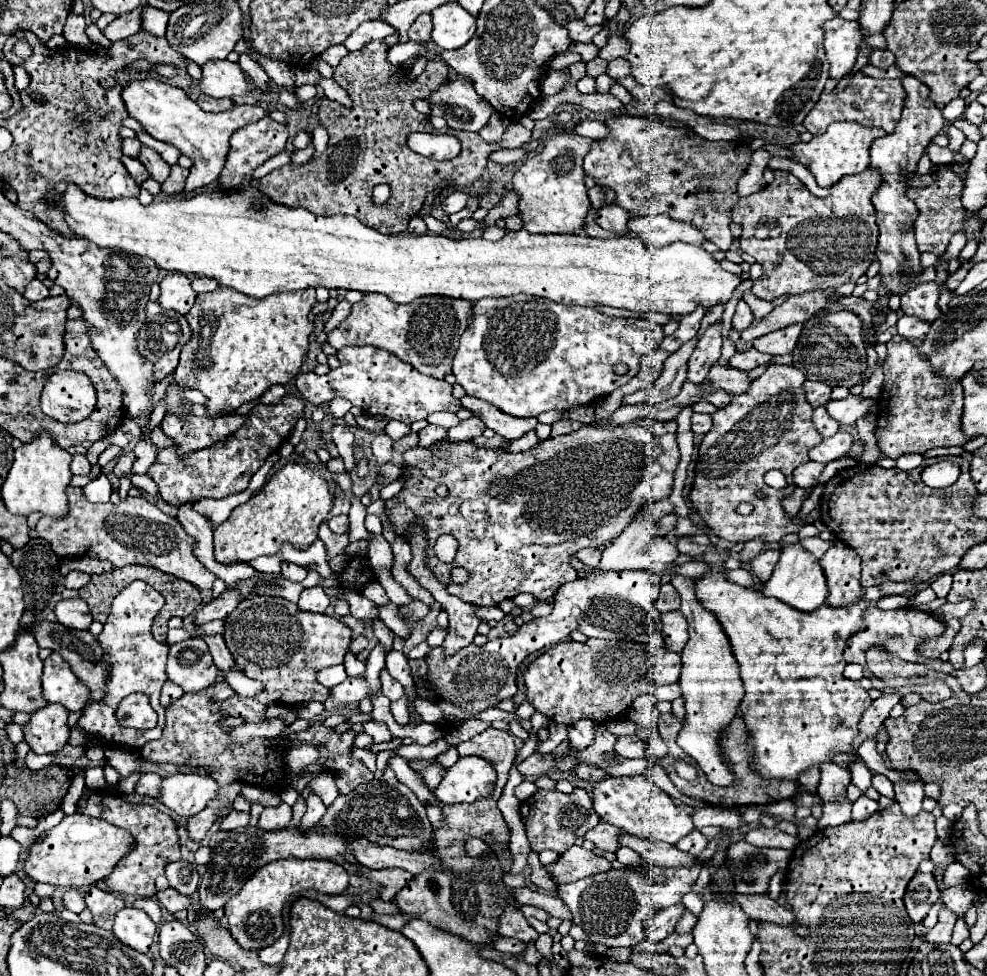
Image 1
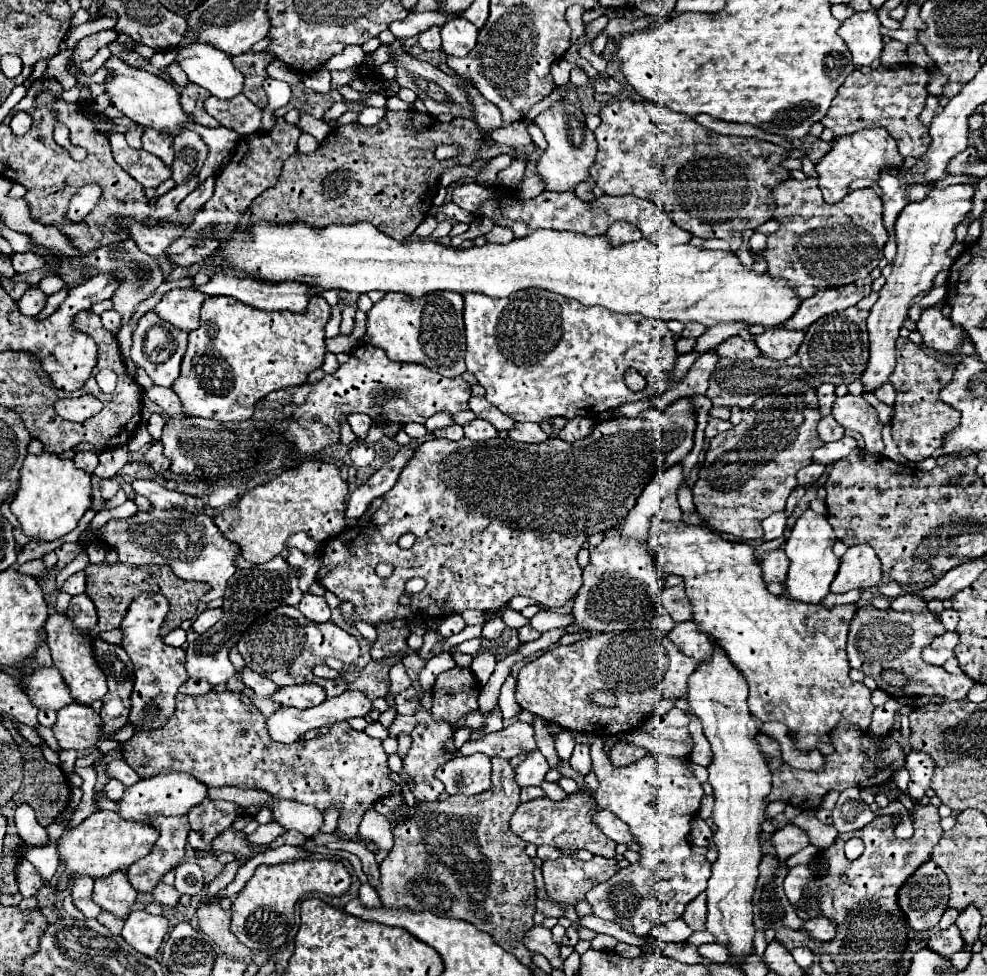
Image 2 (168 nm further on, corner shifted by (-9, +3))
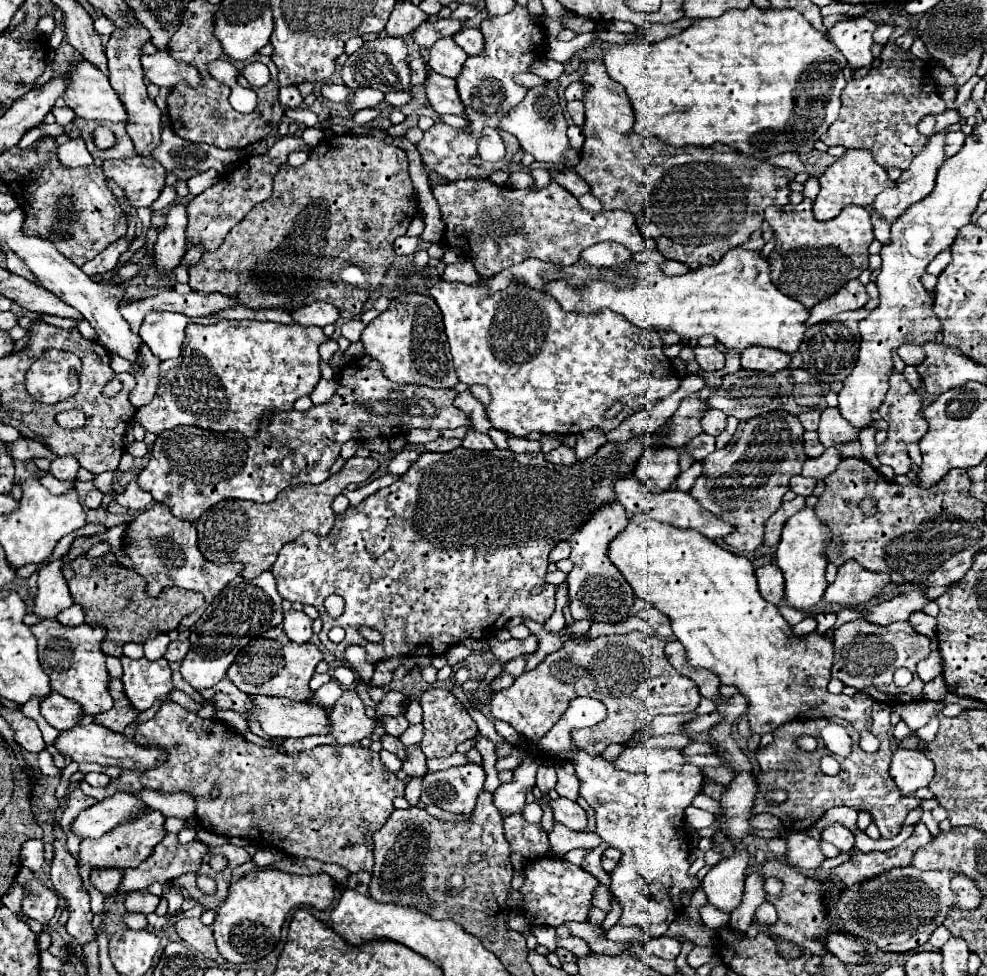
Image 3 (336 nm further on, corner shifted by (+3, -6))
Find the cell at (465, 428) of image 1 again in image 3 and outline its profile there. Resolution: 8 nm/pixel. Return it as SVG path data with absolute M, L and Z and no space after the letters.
M468 429L468 431L466 431L466 437L462 439L462 447L466 447L466 449L476 449L476 451L492 451L496 445L492 443L492 439L490 439L488 435Z

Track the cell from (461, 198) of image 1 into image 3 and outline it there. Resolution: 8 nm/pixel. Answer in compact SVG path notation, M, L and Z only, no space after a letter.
M466 179L466 181L454 181L446 185L434 185L432 193L440 205L440 213L446 225L444 233L444 245L446 247L460 247L464 255L470 255L476 269L484 277L492 277L500 273L502 269L516 265L528 257L538 257L542 261L552 261L560 265L572 265L578 261L580 253L596 243L602 241L616 241L630 249L632 253L642 253L648 249L656 249L656 243L644 239L640 235L640 229L636 227L636 219L628 211L586 211L580 207L578 199L570 195L564 187L558 183L550 183L548 187L536 191L536 189L512 189L512 187L498 187L490 183L488 179Z

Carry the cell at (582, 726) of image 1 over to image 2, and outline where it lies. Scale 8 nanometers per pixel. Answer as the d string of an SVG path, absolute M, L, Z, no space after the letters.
M576 744L572 758L570 758L570 766L580 774L586 776L590 772L590 758L588 758L588 746L584 744Z

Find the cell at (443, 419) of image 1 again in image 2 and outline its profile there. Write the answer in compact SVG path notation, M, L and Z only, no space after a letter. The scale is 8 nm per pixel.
M440 412L440 414L434 414L434 416L430 416L428 420L426 420L426 430L428 430L428 434L432 434L434 430L438 430L438 428L444 428L444 426L448 426L448 424L452 424L452 418L450 418L450 414L444 414L444 412Z

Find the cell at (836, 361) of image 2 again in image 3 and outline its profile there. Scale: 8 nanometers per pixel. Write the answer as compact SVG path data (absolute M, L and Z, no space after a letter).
M856 309L850 313L838 315L834 321L822 321L806 329L804 341L800 345L800 355L804 361L804 369L814 377L824 383L832 381L842 381L852 367L856 365L856 355L858 355L858 343L860 343L860 333L858 333L858 321L868 315L866 309Z

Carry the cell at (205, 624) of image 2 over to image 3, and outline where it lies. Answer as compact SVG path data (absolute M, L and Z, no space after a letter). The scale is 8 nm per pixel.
M186 639L186 641L172 641L170 645L168 645L168 649L166 649L166 653L164 653L164 657L168 659L168 661L180 661L180 659L184 659L184 655L188 653L188 647L190 647L190 641Z

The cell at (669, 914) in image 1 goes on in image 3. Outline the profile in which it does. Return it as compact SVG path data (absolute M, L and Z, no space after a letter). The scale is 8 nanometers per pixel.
M662 935L662 937L650 937L646 943L646 949L656 955L656 957L662 957L662 959L676 959L680 949L682 949L682 943L674 937L668 937L668 935Z

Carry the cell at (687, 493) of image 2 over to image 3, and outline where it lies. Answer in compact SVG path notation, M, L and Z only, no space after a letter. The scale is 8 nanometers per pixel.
M700 461L692 463L692 467L690 467L688 471L684 471L684 473L680 473L680 477L676 479L678 491L684 491L684 493L688 493L688 491L690 491L690 487L694 485L694 481L696 481L696 477L698 477L700 473L702 473L702 465L700 465Z

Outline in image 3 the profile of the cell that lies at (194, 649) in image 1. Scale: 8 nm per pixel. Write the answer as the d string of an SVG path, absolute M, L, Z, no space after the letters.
M264 571L256 579L236 577L228 587L216 595L206 607L204 615L196 621L190 633L190 651L182 659L180 673L194 689L214 687L232 665L238 647L246 647L252 637L260 637L270 627L282 623L282 599L276 591L276 577L272 571Z

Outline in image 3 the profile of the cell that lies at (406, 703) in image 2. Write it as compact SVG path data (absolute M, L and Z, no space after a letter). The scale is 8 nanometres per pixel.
M402 713L396 715L396 717L384 715L384 717L382 717L382 725L384 725L384 729L386 729L388 735L400 737L400 733L404 731L404 727L408 727L408 719L406 719Z

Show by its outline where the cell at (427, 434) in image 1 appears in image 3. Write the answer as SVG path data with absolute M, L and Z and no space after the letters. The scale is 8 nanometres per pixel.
M438 437L438 439L434 439L434 441L430 441L430 443L426 443L426 451L452 451L452 449L456 449L456 447L460 447L462 445L462 441L460 439L446 439L446 437Z

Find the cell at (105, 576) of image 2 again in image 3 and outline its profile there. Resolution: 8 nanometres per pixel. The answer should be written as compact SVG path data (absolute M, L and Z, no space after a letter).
M80 555L78 559L64 561L62 575L68 581L74 603L82 605L86 623L104 627L106 639L102 641L102 651L116 657L122 655L122 643L144 643L150 637L170 633L172 629L178 629L184 615L192 613L204 603L200 593L178 587L168 587L158 597L152 597L146 591L144 577L122 565L110 565L102 557L86 559Z

